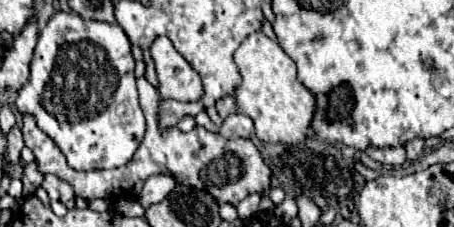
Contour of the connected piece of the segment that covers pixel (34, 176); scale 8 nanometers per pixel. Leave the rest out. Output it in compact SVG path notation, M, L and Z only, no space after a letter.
M28 163L24 169L22 169L22 183L24 183L24 197L30 197L42 183L44 175L38 171L36 163Z

